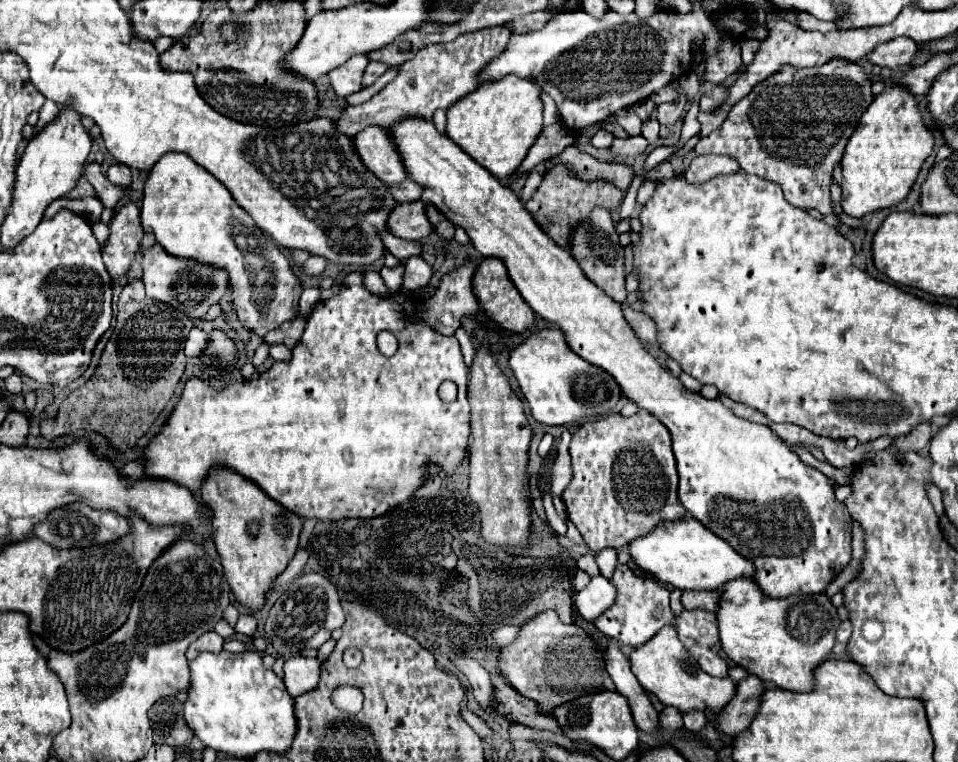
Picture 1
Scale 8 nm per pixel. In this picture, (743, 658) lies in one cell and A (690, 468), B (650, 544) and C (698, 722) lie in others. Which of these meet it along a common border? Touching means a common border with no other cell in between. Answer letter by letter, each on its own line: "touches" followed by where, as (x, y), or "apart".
A: touches (785, 596)
B: touches (735, 578)
C: apart

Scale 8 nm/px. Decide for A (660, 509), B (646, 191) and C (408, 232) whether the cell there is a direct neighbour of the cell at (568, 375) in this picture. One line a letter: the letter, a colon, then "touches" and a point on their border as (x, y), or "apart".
A: touches (595, 418)
B: apart
C: apart

